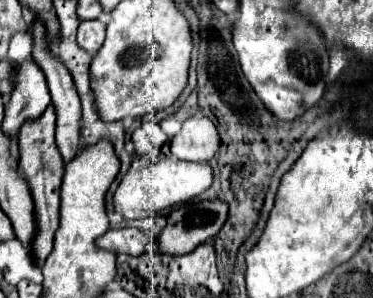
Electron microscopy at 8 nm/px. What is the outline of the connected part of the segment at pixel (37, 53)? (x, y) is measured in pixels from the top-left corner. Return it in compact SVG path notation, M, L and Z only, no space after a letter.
M37 26L37 34L31 34L33 36L33 56L35 60L39 62L41 70L45 72L45 78L47 78L47 84L49 84L49 90L51 90L51 98L53 98L53 106L57 110L57 132L55 132L55 142L57 142L57 148L63 156L63 162L71 162L75 158L75 152L79 150L79 120L81 120L81 102L77 98L77 90L73 86L73 78L69 74L69 70L61 64L61 62L53 62L53 58L49 58L49 50L45 50L45 46L41 46L41 32L39 32L41 26Z

